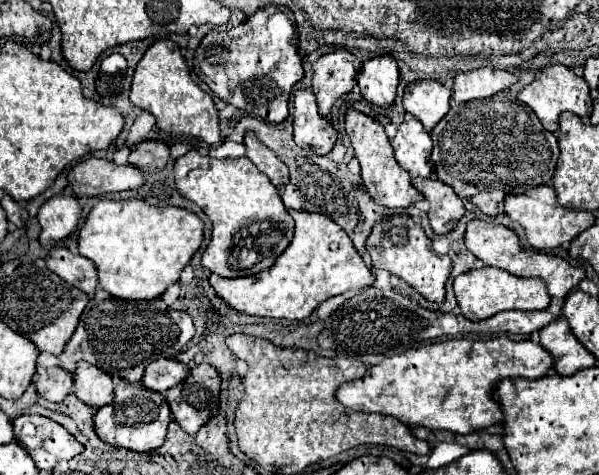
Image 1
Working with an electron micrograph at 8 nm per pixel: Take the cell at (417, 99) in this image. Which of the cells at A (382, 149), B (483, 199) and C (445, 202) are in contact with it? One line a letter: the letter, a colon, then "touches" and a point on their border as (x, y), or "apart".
A: apart
B: touches (442, 117)
C: apart

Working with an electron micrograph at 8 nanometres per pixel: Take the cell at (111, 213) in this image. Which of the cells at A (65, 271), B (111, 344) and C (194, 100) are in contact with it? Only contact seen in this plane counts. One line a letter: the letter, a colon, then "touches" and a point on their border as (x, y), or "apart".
A: touches (93, 265)
B: touches (126, 299)
C: apart

